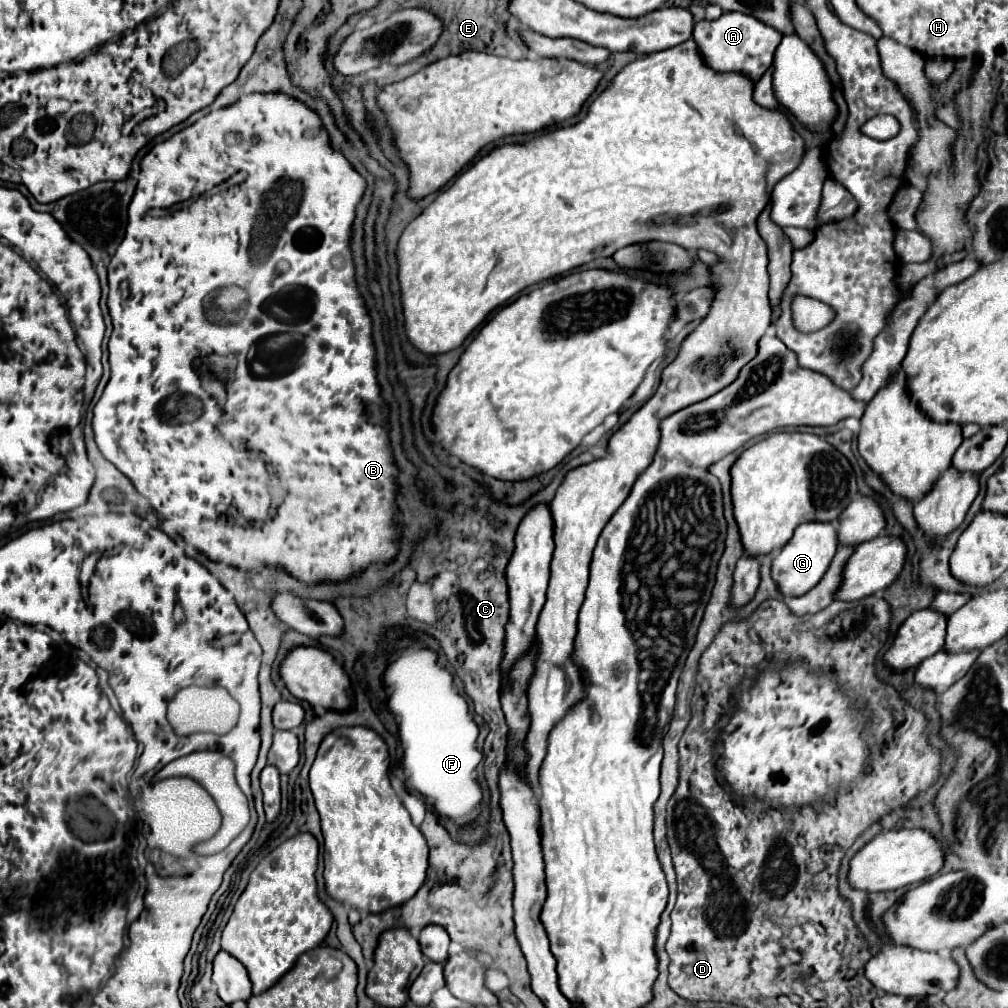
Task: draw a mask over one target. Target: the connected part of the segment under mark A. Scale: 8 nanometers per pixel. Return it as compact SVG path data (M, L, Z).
M724 13L720 19L716 21L700 21L694 25L694 41L698 45L698 53L704 59L704 63L718 71L718 73L742 73L746 75L750 81L758 83L764 75L764 71L770 69L772 59L774 59L774 51L782 39L782 35L760 23L758 19L754 19L752 15L744 15L744 13Z

